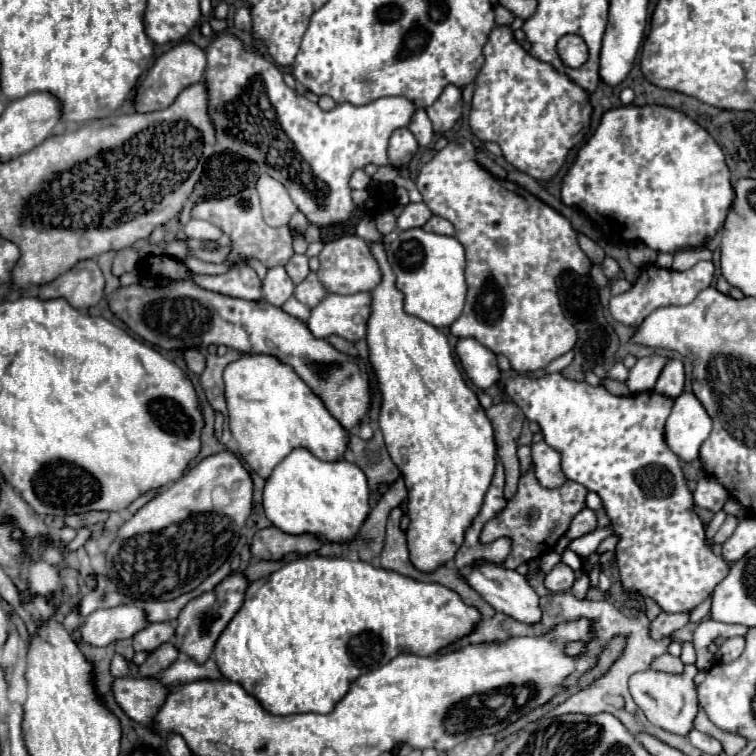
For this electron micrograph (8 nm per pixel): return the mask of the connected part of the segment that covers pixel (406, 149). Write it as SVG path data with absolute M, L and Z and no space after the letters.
M399 128L389 138L389 164L395 168L403 168L409 164L413 154L417 152L417 140L409 132L409 128Z

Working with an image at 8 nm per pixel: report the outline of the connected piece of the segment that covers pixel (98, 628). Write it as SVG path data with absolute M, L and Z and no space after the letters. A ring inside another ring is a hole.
M127 602L107 610L95 610L83 620L81 634L91 646L107 646L111 642L135 636L147 624L147 612L141 606Z

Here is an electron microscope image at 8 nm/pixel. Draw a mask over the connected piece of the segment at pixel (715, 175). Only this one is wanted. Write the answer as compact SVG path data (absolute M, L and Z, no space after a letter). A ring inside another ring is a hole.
M625 106L625 108L615 108L615 110L609 110L609 112L603 114L595 136L579 150L579 154L575 158L575 164L571 166L569 174L563 180L561 200L567 206L579 208L593 222L597 222L601 232L605 234L605 238L611 240L613 244L625 246L625 244L631 244L631 242L643 242L643 244L647 244L649 248L653 248L657 252L675 252L675 250L679 250L683 246L707 244L717 234L717 230L723 226L723 222L727 218L727 212L731 210L733 198L735 198L735 192L731 188L729 178L731 178L731 174L729 174L727 164L725 164L723 150L717 146L717 142L711 138L711 134L703 126L699 126L695 120L691 120L687 114L683 114L679 110L673 110L673 108L667 108L667 106Z

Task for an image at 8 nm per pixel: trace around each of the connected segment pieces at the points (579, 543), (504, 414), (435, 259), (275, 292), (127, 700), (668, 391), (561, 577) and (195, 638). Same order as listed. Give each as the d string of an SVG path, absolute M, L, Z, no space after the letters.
M607 526L607 528L603 528L603 530L595 530L595 532L591 532L591 534L585 534L585 536L581 536L581 538L577 538L577 540L573 540L571 542L571 550L575 550L579 556L589 556L589 554L593 554L597 548L599 548L599 544L607 538L607 536L611 536L613 534L613 526Z
M499 402L487 408L487 418L495 430L497 454L505 468L505 498L509 500L517 490L517 480L521 476L517 458L517 438L525 420L523 410L513 402Z
M413 228L399 232L399 238L387 246L391 268L397 276L397 288L405 294L405 312L435 326L451 326L463 312L465 284L465 250L453 236L441 236Z
M269 268L267 276L263 278L263 300L273 306L283 306L293 296L295 284L287 276L285 268Z
M117 678L113 682L113 692L125 714L149 728L153 728L155 714L169 694L169 690L157 678Z
M669 360L663 366L657 378L657 386L653 390L657 390L667 398L677 398L683 392L683 384L685 384L685 372L681 360Z
M559 562L547 576L545 576L545 586L551 592L565 592L571 590L575 578L573 578L573 570L569 566L563 566L563 562Z
M231 574L221 584L217 584L211 592L203 592L201 596L187 602L187 606L179 612L179 618L175 620L175 640L177 640L179 652L187 654L197 664L205 664L215 648L219 634L225 630L227 622L235 616L235 612L243 604L247 586L249 582L243 574Z

